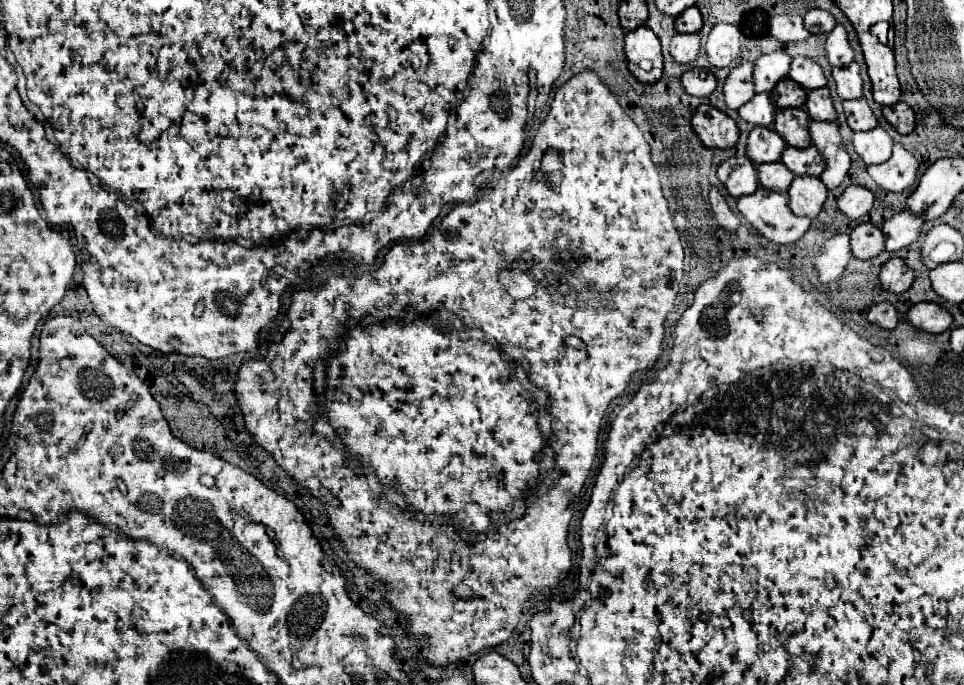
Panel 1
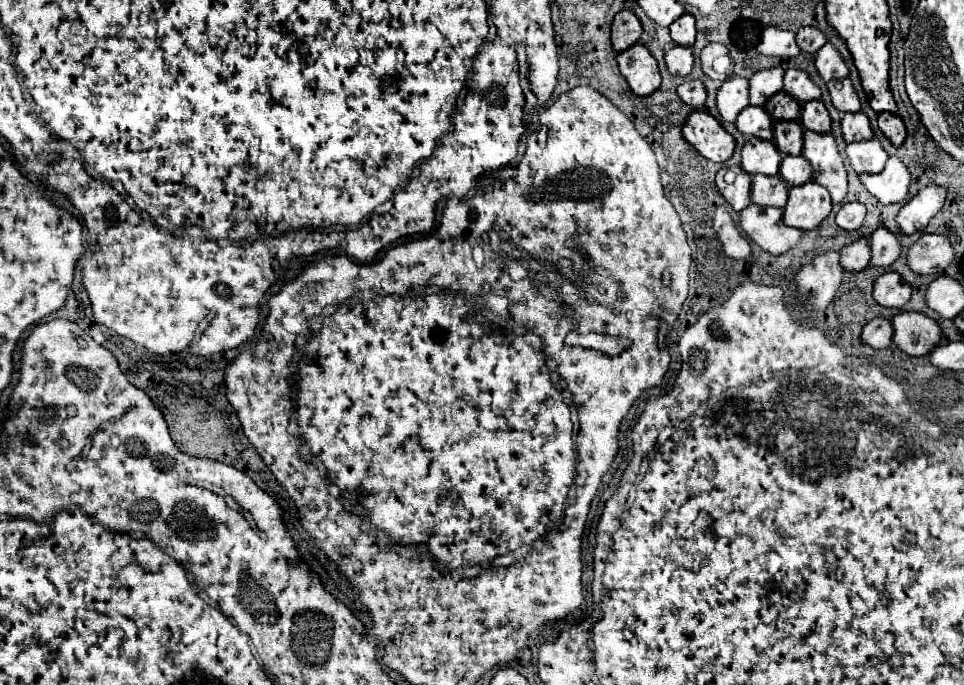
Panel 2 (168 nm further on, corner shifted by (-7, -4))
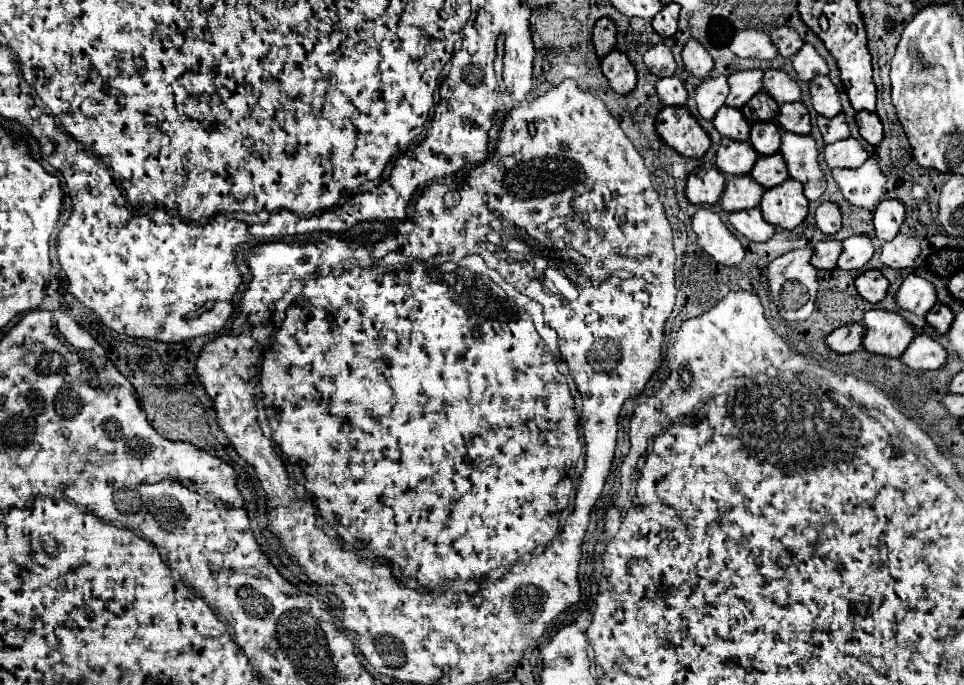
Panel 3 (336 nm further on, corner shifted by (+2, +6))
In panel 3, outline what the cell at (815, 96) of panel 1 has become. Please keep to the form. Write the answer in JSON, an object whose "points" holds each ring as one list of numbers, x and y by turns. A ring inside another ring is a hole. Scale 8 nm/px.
{"points":[[793,102,793,104,783,104,779,108,779,116,777,116,779,128,793,132,793,134,809,134,811,124,809,124,809,112,801,102]]}

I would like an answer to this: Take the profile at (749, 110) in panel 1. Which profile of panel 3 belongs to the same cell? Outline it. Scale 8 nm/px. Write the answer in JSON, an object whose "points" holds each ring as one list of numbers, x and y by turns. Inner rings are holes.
{"points":[[729,106,719,108,719,112,713,118,713,126,723,138,731,138,735,142,747,142,749,140,749,128,751,126,745,120,745,116,741,116,739,108,729,108]]}

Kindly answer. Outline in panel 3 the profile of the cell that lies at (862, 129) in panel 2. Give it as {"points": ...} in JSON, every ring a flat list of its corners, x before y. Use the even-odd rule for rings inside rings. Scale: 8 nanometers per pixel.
{"points":[[837,114,835,118,829,118,829,120,825,120,825,116,819,116,817,126,821,130,825,144,833,144,833,142,849,138,849,126,847,126,843,114]]}

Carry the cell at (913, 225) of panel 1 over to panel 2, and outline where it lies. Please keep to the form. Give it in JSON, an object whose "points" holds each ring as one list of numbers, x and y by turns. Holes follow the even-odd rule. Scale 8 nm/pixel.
{"points":[[878,228,870,236,870,244,872,244,872,262,870,264,874,264,874,266,890,266,902,254,898,236,894,232,890,232,888,228]]}

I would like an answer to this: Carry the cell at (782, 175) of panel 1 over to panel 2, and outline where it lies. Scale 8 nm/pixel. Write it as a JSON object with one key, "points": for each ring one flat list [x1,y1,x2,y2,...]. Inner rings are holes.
{"points":[[752,176,752,202,758,206,784,208,788,202,788,188,780,176]]}

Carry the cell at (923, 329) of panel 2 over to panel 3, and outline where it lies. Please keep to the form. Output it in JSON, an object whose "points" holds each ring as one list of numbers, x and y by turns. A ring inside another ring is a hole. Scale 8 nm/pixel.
{"points":[[869,310,863,316,863,326,863,348,877,356,899,358,915,336,913,328,897,312,887,310]]}

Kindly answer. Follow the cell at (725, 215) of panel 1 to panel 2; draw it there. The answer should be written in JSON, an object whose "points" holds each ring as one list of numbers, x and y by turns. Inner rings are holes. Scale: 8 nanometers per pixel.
{"points":[[720,206,716,210,716,214,714,214,714,230,718,232,718,238,720,238,722,246,724,246,726,256,730,256,734,260,742,260,742,258,750,256,748,240,742,238,740,230,732,222,730,212,724,206]]}

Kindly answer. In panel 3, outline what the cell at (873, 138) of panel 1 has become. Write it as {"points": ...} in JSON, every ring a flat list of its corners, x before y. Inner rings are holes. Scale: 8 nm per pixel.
{"points":[[845,138,825,146,823,158,829,168,857,168,869,158,869,154,863,150,859,140]]}

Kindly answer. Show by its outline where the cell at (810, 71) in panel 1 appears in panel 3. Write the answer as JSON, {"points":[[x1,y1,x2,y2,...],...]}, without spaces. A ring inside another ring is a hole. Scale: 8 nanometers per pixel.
{"points":[[767,68,763,74,763,90,769,94,779,106,787,102,797,102,801,98,801,90,795,80,791,80,785,72]]}

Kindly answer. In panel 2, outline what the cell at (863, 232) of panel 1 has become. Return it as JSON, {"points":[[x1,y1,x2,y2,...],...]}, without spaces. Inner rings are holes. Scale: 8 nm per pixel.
{"points":[[858,238,850,246,842,248,840,254,842,254,842,266,846,270,864,270,870,264,872,248,870,248,868,238]]}

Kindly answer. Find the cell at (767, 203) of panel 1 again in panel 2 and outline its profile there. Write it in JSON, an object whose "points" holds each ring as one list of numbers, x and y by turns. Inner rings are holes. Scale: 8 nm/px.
{"points":[[750,204,740,212,740,226,762,250,770,254,784,254,802,238,802,230,784,226,780,208]]}

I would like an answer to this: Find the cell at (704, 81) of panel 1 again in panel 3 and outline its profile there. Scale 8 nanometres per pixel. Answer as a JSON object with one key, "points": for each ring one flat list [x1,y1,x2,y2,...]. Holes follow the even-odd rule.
{"points":[[659,78,655,84,657,96,663,106,683,106,687,102,687,90,681,82,681,78]]}

